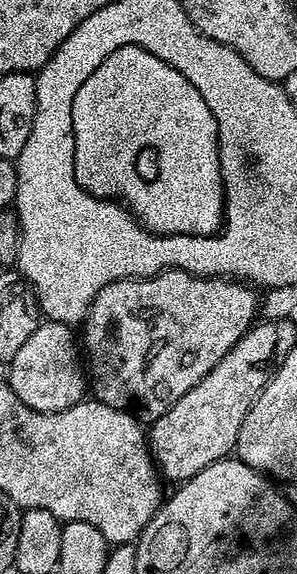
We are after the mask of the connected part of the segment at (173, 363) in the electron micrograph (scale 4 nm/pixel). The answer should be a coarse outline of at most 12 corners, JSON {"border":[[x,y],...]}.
{"border":[[236,279],[107,283],[87,385],[162,417],[258,320]]}

